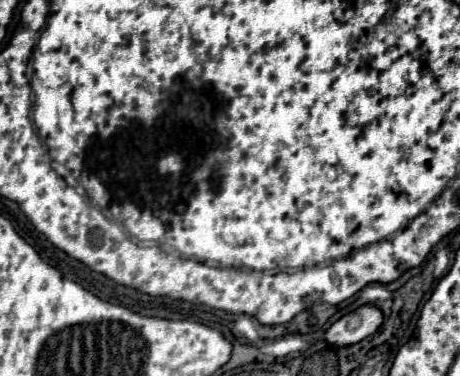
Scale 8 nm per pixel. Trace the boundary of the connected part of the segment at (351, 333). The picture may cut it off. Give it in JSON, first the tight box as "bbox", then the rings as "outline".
{"bbox":[327,305,383,345],"outline":[[[361,305],[359,309],[343,315],[327,331],[327,341],[333,345],[353,345],[373,335],[383,323],[383,313],[375,305]]]}

